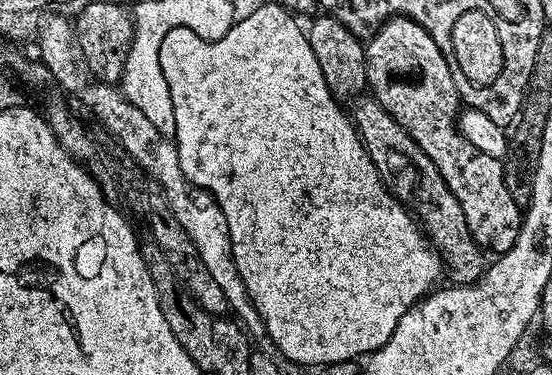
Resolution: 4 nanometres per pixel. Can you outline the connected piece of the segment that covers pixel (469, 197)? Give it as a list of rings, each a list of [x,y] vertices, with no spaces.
[[[395,16],[383,22],[365,47],[369,93],[424,148],[428,160],[440,168],[440,176],[452,188],[452,196],[460,200],[464,220],[468,220],[468,228],[483,251],[491,250],[494,256],[508,252],[522,227],[523,207],[520,202],[518,206],[513,192],[506,187],[503,159],[485,155],[461,134],[457,124],[460,95],[448,60],[436,48],[436,40],[410,18]]]

